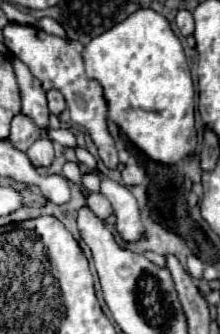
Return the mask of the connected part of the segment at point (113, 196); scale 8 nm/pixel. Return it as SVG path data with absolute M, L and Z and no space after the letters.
M103 178L101 180L101 192L105 194L105 198L111 202L111 206L115 210L115 218L117 218L115 226L117 226L119 238L127 244L141 240L145 234L145 228L141 224L137 200L129 192L129 188L125 188L119 182L113 182L109 178Z

